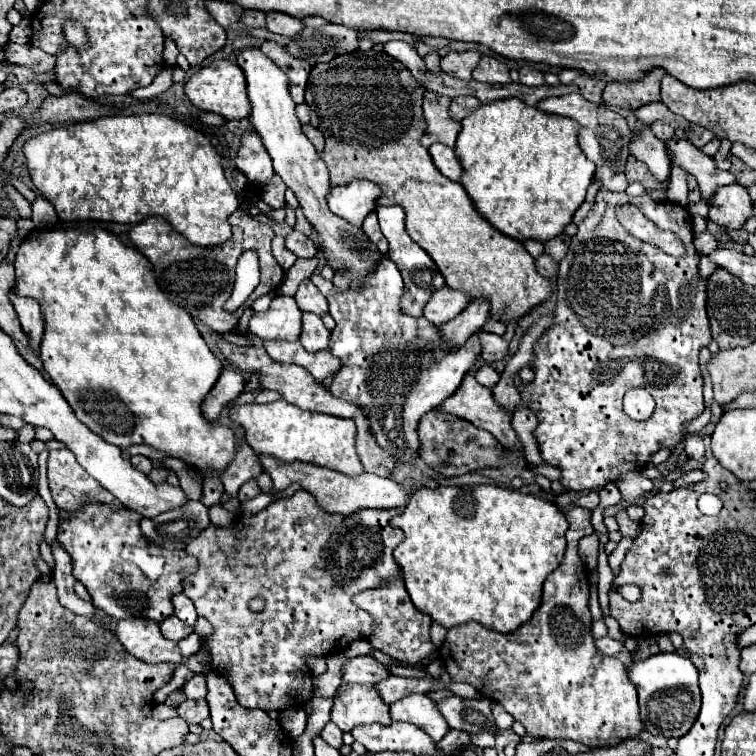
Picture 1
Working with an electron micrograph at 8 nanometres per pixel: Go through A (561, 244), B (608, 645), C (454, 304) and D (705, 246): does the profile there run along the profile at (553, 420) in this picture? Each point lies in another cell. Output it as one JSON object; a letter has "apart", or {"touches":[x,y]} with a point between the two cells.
{"A":{"touches":[567,250]},"B":"apart","C":"apart","D":{"touches":[695,248]}}

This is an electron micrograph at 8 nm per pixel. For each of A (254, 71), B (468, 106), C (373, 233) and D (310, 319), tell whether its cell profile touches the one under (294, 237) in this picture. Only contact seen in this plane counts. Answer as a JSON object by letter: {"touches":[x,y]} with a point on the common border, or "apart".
{"A":{"touches":[318,246]},"B":"apart","C":"apart","D":"apart"}

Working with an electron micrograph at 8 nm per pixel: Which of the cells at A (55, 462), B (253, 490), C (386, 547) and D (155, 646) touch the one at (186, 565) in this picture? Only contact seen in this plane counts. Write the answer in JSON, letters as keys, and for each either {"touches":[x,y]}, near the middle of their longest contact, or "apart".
{"A":{"touches":[108,506]},"B":"apart","C":{"touches":[193,572]},"D":{"touches":[140,618]}}

